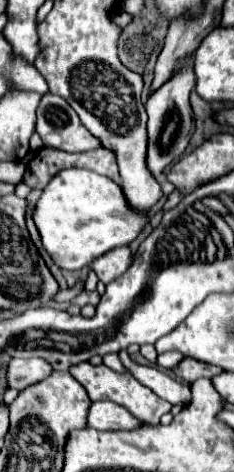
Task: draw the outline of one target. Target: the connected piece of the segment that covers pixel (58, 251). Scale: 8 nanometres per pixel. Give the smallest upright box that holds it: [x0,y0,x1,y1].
[33,168,147,270]

